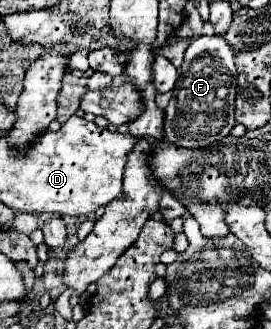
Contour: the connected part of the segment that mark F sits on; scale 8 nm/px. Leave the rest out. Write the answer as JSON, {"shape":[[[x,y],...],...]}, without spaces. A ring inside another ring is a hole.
{"shape":[[[199,36],[185,50],[177,86],[165,108],[165,140],[185,148],[205,148],[223,140],[235,126],[237,68],[233,50],[223,36]]]}

